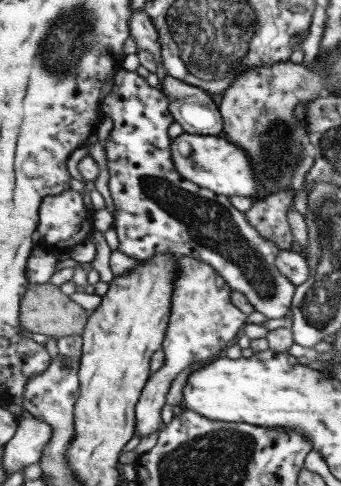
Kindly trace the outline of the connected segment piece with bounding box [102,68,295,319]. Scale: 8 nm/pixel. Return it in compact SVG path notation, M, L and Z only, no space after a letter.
M119 68L117 80L118 99L110 96L102 103L103 112L114 122L108 142L102 145L108 158L108 187L115 205L113 227L120 241L117 250L135 260L152 259L156 254L202 260L224 278L231 290L245 294L255 310L268 319L286 316L292 306L295 285L275 267L275 257L279 256L280 250L248 224L244 213L234 208L229 197L212 193L180 177L172 163L172 139L167 132L175 121L168 109L168 98L159 86L150 86L136 71L124 68Z

